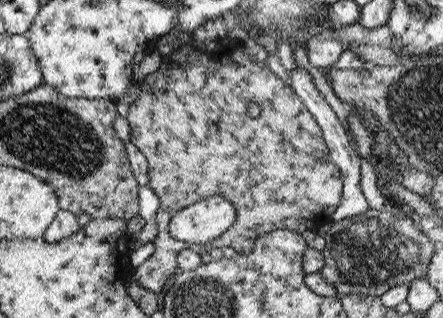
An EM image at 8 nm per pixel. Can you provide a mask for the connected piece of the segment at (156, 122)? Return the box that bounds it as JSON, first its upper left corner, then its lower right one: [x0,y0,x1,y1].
[126,38,343,294]

